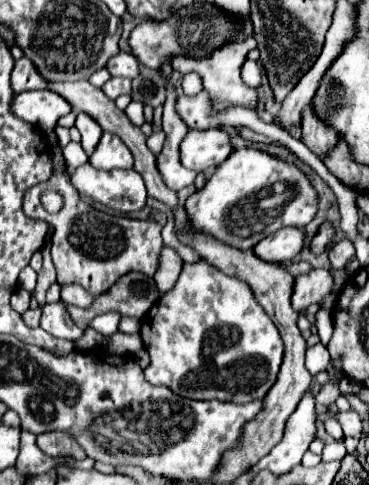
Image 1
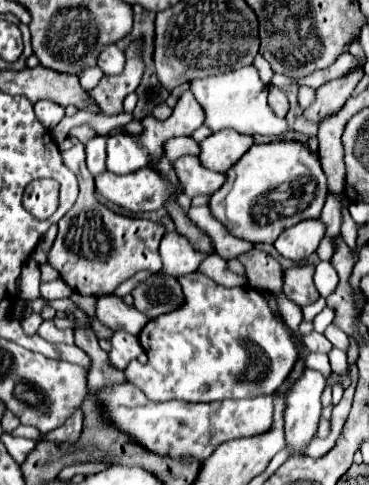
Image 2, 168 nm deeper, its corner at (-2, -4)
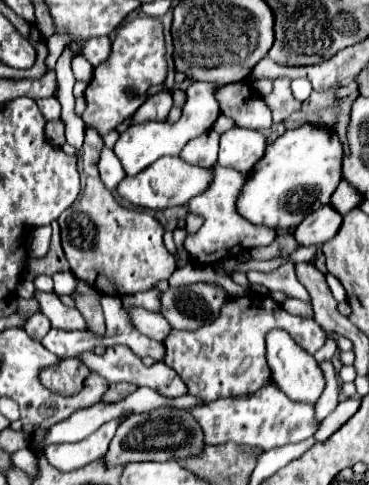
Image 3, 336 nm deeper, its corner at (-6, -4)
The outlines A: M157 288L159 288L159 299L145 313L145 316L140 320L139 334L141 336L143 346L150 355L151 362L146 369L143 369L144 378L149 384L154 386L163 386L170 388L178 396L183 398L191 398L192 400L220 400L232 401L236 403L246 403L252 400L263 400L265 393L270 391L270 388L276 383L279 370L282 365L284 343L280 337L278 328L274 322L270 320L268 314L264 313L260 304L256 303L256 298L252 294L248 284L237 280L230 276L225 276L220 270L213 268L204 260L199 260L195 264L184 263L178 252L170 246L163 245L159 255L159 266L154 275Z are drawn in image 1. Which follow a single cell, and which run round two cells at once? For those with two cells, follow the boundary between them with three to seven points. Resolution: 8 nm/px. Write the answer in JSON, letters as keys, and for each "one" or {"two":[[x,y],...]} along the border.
{"A":{"two":[[185,263],[173,284],[159,297]]}}

